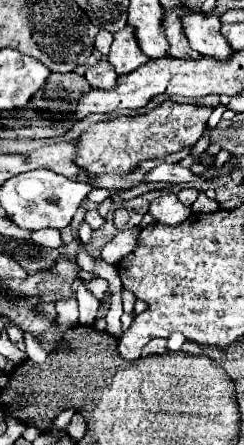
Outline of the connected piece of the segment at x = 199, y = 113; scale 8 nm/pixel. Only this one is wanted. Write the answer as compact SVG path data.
M166 101L146 115L118 117L112 121L94 123L78 137L74 163L92 175L128 175L136 167L140 167L142 161L162 159L180 149L192 147L206 129L210 113L212 107L206 105L178 105L174 101Z

